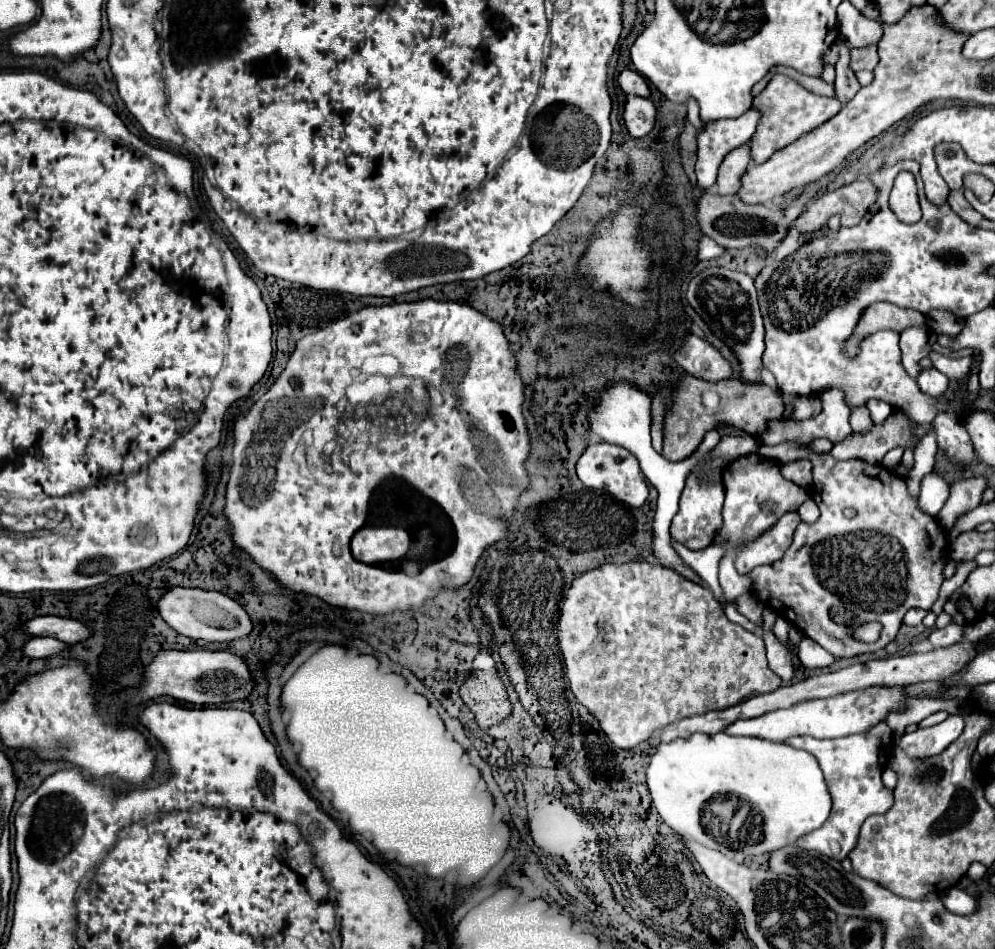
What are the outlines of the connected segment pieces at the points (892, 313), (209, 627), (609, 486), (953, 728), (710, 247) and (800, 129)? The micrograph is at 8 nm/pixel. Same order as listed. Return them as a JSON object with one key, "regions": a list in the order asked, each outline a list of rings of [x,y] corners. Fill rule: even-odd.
{"regions":[[[[873,303],[863,311],[859,325],[855,329],[855,337],[845,347],[845,353],[849,353],[849,355],[857,353],[857,341],[875,331],[891,329],[891,331],[901,333],[903,329],[917,327],[917,325],[927,325],[925,316],[919,311],[897,307],[891,303]]],[[[173,587],[165,591],[159,601],[157,609],[161,619],[175,629],[177,633],[191,637],[191,639],[203,639],[203,641],[233,641],[239,637],[245,637],[251,633],[251,621],[245,609],[235,603],[231,597],[217,593],[217,591],[205,591],[205,589],[187,589],[187,587]]],[[[591,439],[587,443],[587,449],[583,451],[583,455],[577,461],[577,477],[581,479],[581,483],[585,487],[605,491],[613,499],[621,501],[623,505],[627,505],[631,509],[639,509],[645,503],[645,479],[639,469],[639,461],[631,451],[627,451],[619,445]]],[[[949,715],[945,721],[917,729],[913,733],[905,733],[903,739],[899,741],[899,747],[909,755],[909,757],[933,757],[947,749],[965,729],[965,723],[959,715]]],[[[703,237],[703,239],[699,241],[699,247],[697,247],[697,259],[699,259],[699,261],[707,261],[707,259],[717,257],[717,255],[721,255],[721,253],[723,253],[723,247],[719,247],[715,241],[711,241],[711,239],[707,239],[707,237]]],[[[775,75],[769,85],[753,99],[753,109],[761,113],[761,119],[757,123],[757,131],[753,133],[749,145],[751,145],[751,155],[753,163],[761,165],[765,163],[775,151],[785,149],[787,145],[795,143],[801,135],[809,133],[811,129],[817,129],[825,121],[829,121],[833,115],[839,113],[841,103],[833,97],[823,97],[807,91],[803,85],[793,81],[787,75]]]]}

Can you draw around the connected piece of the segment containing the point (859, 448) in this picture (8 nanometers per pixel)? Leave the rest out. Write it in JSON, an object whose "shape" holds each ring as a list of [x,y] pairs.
{"shape":[[[903,413],[889,415],[883,425],[873,425],[869,433],[863,433],[857,437],[857,433],[851,433],[845,441],[837,443],[831,449],[831,455],[837,457],[837,461],[847,459],[863,459],[871,465],[881,465],[887,451],[893,447],[913,447],[915,439],[909,433],[909,421]]]}

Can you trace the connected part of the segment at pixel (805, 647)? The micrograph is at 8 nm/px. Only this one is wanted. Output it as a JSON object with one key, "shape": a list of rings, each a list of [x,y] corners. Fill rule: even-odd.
{"shape":[[[803,637],[803,641],[799,643],[799,649],[797,649],[797,657],[801,661],[803,667],[829,667],[835,663],[835,657],[831,653],[827,653],[823,647],[819,647],[815,641]]]}

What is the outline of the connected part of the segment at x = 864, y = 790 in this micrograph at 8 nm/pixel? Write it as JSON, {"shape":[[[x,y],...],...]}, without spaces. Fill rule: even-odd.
{"shape":[[[881,721],[873,729],[869,729],[867,733],[861,733],[861,735],[849,735],[849,737],[841,737],[841,739],[791,737],[785,743],[793,745],[797,749],[805,749],[817,757],[817,761],[823,769],[831,799],[833,799],[833,807],[831,807],[831,813],[829,813],[829,819],[825,821],[825,825],[799,837],[797,845],[801,849],[819,851],[837,861],[843,861],[855,849],[859,829],[861,829],[863,821],[867,819],[867,815],[883,813],[893,803],[893,793],[889,789],[885,789],[885,785],[881,783],[881,771],[883,771],[887,759],[879,759],[879,757],[887,757],[891,753],[893,731],[887,727],[885,721]]]}

